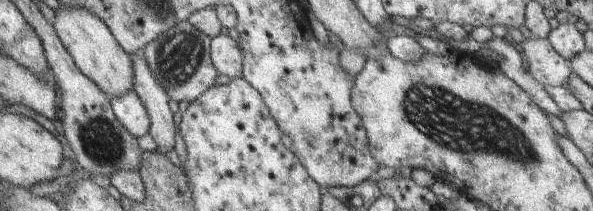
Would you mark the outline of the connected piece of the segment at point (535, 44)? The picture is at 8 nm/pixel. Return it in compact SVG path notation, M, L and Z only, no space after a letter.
M526 38L520 43L531 75L544 86L564 86L573 70L548 39Z

